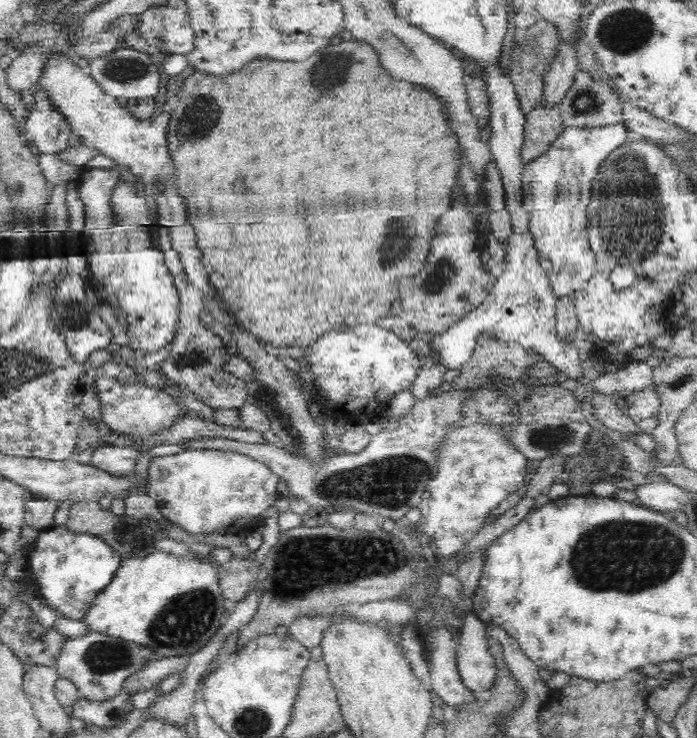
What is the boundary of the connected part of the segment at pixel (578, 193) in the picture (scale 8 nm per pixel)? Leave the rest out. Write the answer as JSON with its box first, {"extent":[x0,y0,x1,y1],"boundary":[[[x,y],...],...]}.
{"extent":[522,122,630,297],"boundary":[[[622,122],[600,128],[566,127],[546,154],[524,166],[522,187],[524,206],[530,213],[530,231],[534,235],[534,246],[538,249],[540,265],[547,272],[551,288],[557,297],[573,296],[594,275],[596,257],[588,239],[587,217],[587,208],[592,200],[593,179],[600,172],[602,162],[629,138],[630,134]]]}

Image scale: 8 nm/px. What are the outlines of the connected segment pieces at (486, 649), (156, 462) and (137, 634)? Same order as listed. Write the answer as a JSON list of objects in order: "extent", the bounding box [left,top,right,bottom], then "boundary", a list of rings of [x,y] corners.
[{"extent":[457,612,498,691],"boundary":[[[475,612],[461,616],[462,626],[458,628],[460,634],[457,635],[460,676],[471,691],[490,691],[498,678],[498,665],[485,634],[486,623]]]},{"extent":[148,450,281,534],"boundary":[[[188,450],[151,460],[148,493],[158,501],[160,511],[173,523],[192,534],[232,534],[255,530],[260,516],[278,499],[281,478],[269,467],[245,454],[226,450]]]},{"extent":[84,550,228,658],"boundary":[[[155,550],[144,558],[125,559],[121,563],[113,581],[94,600],[94,606],[86,614],[84,623],[90,627],[90,632],[102,632],[149,646],[158,658],[172,658],[173,656],[186,656],[204,648],[206,644],[218,633],[225,624],[228,616],[226,597],[220,586],[218,565],[210,562],[209,558],[178,558],[174,554],[162,550]]]}]

